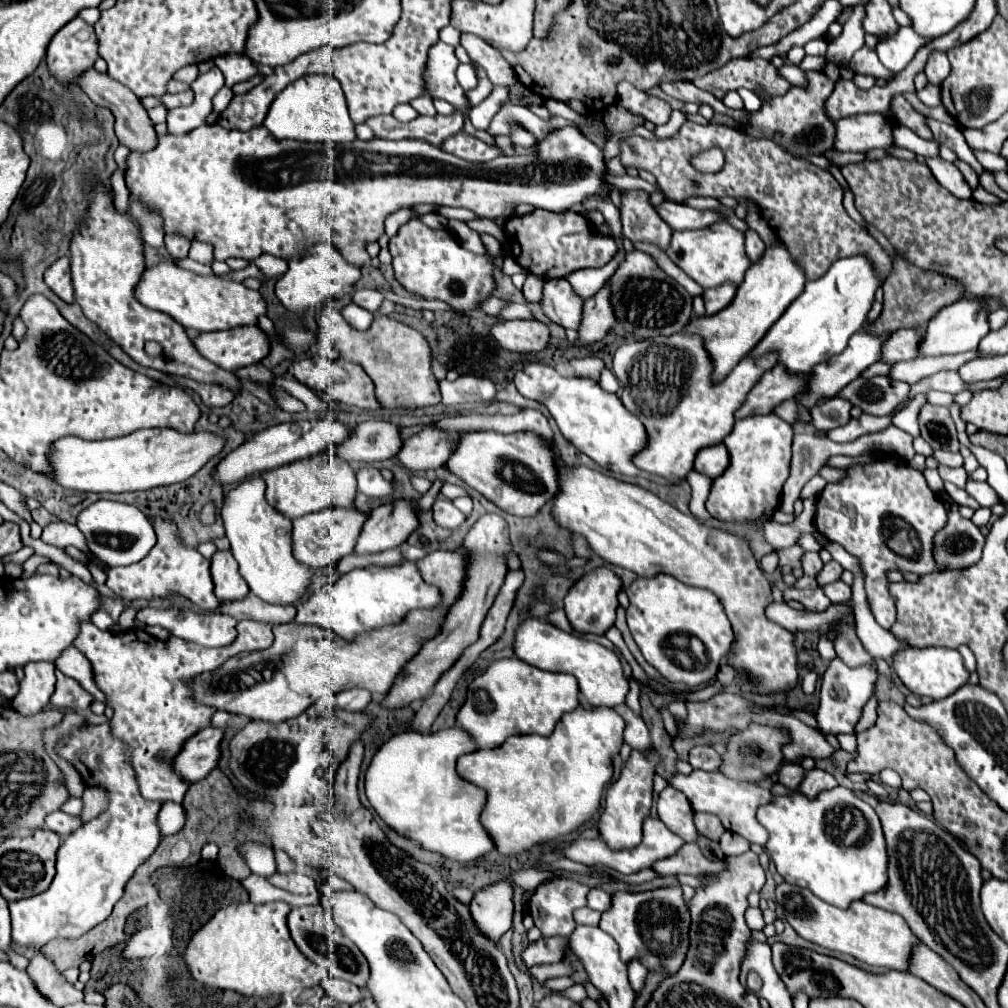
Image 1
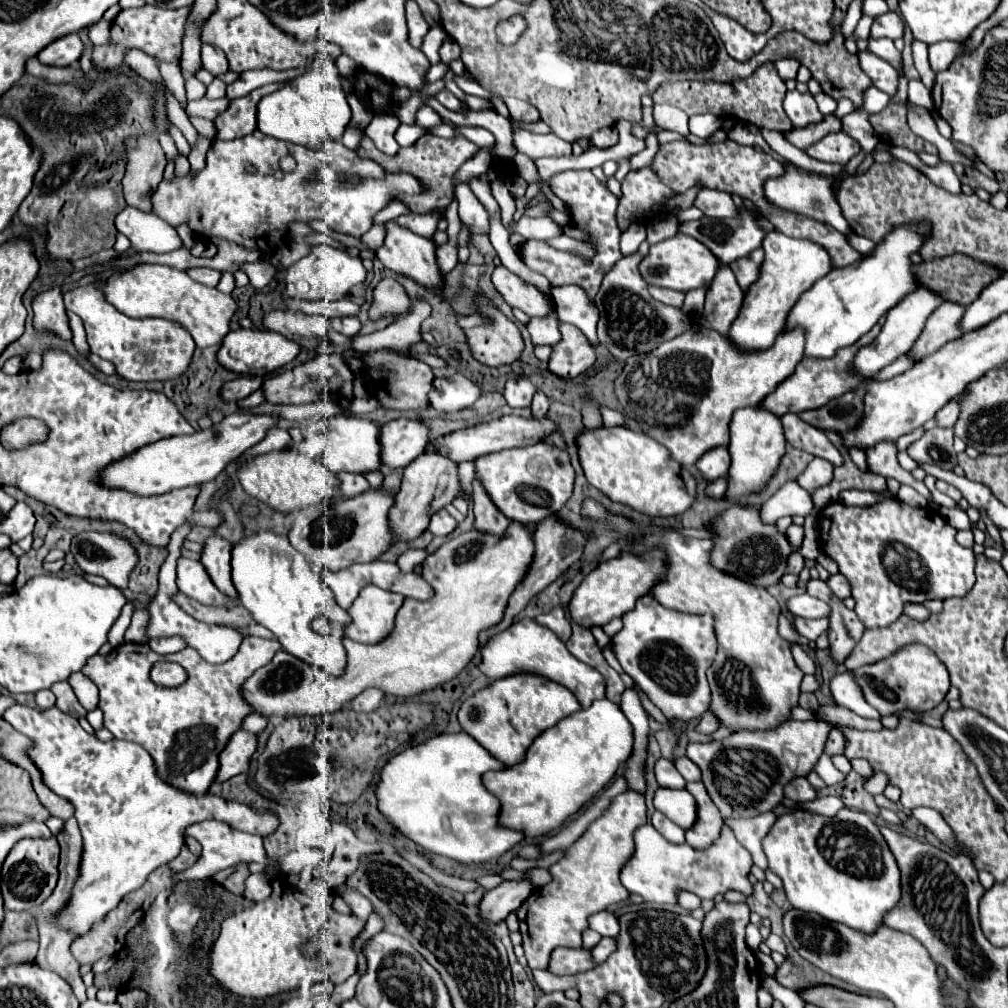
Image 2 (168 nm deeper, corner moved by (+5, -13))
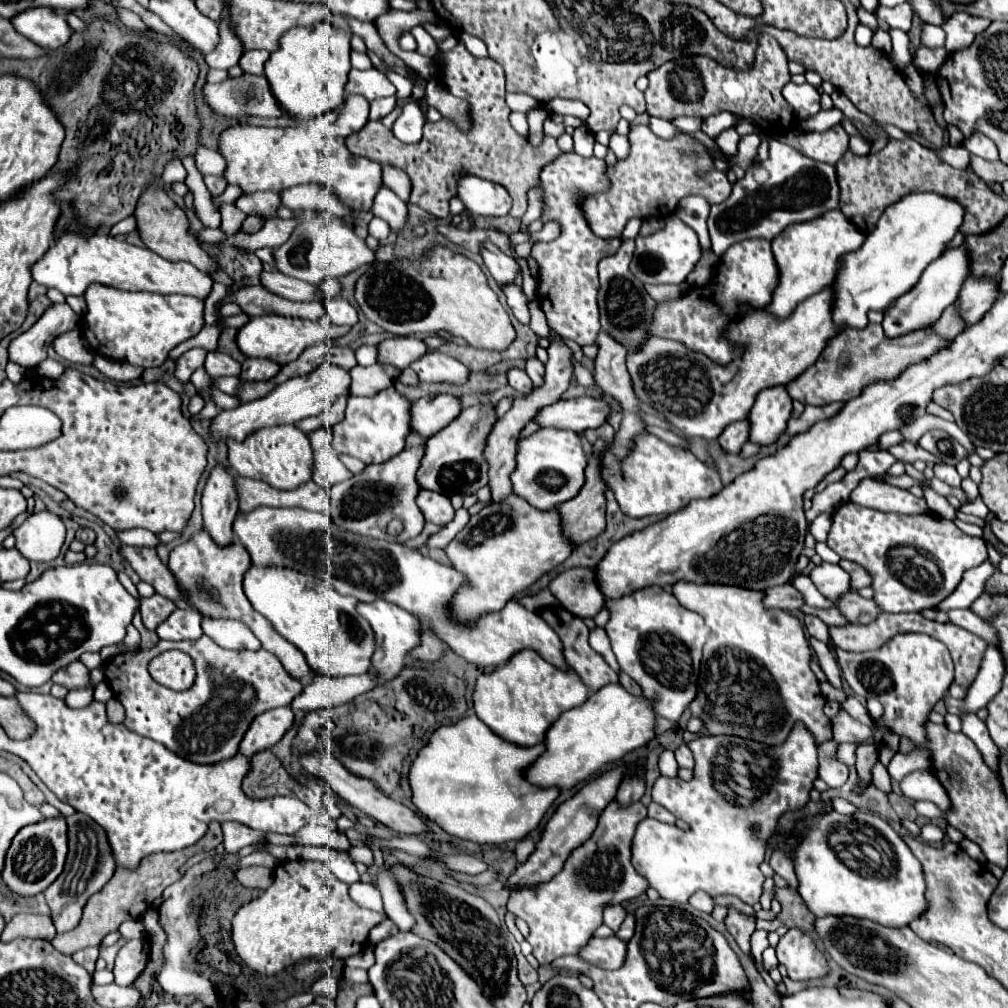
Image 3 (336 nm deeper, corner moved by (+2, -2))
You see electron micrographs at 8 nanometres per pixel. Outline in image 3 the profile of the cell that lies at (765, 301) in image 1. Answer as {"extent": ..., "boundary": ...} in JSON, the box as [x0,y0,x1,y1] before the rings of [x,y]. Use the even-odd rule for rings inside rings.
{"extent":[763,210,865,320],"boundary":[[[839,210],[827,212],[827,216],[809,222],[787,226],[779,236],[775,236],[775,240],[771,240],[773,256],[779,268],[779,282],[773,292],[771,304],[767,304],[767,308],[763,310],[781,320],[791,316],[797,304],[821,292],[835,280],[839,256],[857,250],[859,244],[863,244],[863,240],[865,234],[859,232],[859,228],[855,228],[855,224],[851,224]]]}

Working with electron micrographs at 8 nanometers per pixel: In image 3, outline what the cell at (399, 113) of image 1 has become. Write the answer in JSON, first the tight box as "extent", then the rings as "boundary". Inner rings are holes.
{"extent":[393,102,427,142],"boundary":[[[407,102],[401,116],[393,124],[393,134],[403,142],[419,142],[425,122],[427,120],[421,106],[417,102]]]}

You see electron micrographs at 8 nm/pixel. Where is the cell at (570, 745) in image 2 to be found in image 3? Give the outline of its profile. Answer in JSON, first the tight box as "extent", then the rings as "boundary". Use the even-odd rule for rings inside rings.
{"extent":[523,682,655,790],"boundary":[[[615,682],[599,692],[591,692],[587,702],[567,710],[545,734],[545,752],[523,770],[529,784],[539,788],[567,790],[597,776],[607,764],[619,762],[627,752],[641,748],[653,738],[655,712],[647,698],[635,698]]]}

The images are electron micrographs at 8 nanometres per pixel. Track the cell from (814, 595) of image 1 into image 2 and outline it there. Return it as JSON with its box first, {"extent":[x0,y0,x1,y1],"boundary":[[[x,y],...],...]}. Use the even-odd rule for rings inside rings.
{"extent":[796,619,828,641],"boundary":[[[796,619],[796,631],[808,641],[816,641],[828,629],[828,619]]]}

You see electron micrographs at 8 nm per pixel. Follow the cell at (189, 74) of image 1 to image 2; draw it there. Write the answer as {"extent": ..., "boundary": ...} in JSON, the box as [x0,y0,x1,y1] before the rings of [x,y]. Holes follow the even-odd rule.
{"extent":[186,77,206,99],"boundary":[[[196,77],[186,79],[186,95],[188,99],[200,99],[206,95],[206,85],[200,83]]]}

